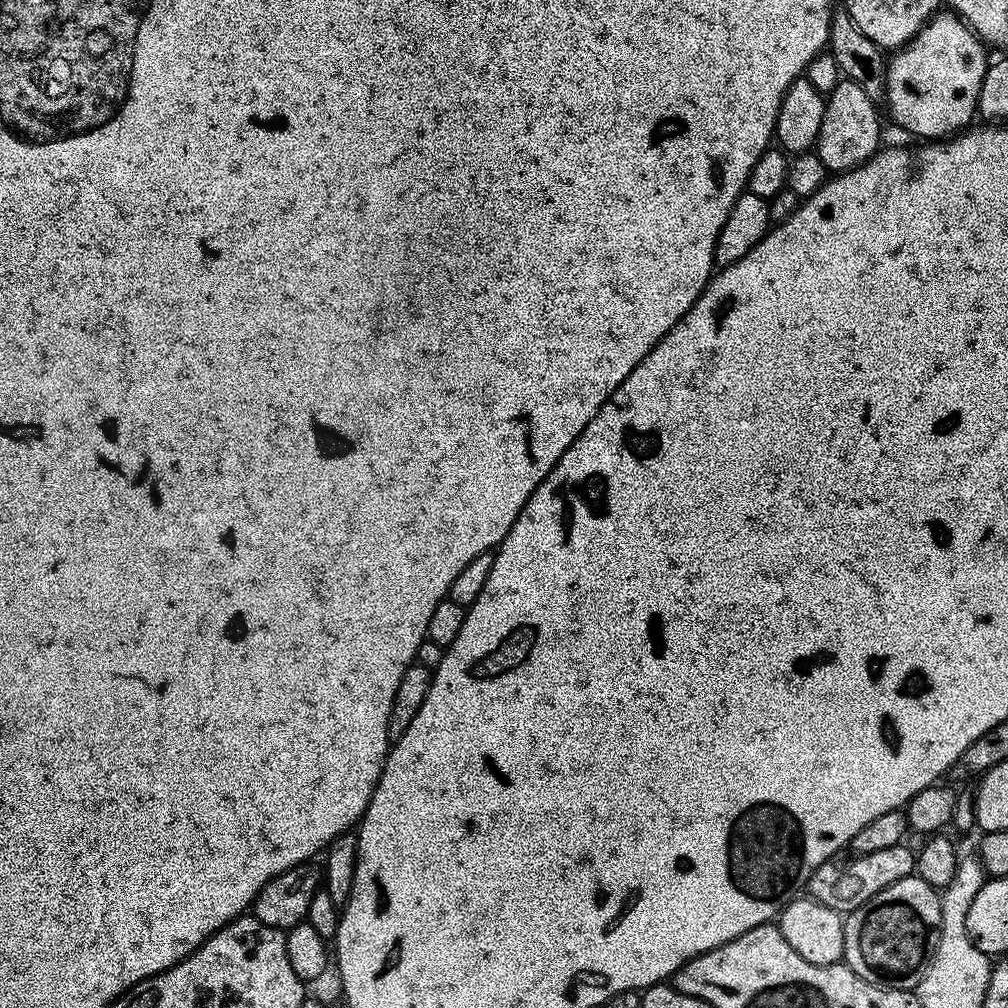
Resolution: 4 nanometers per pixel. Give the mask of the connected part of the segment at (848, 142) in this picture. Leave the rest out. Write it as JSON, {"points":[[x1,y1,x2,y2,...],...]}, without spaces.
{"points":[[847,78,841,81,841,84,833,86,832,93,827,93,822,114,822,128,818,130,814,149,816,157,832,174,849,172,859,164,865,164,869,158,876,155,882,144,882,128,880,132,877,105,868,97,866,90,862,90,862,86]]}

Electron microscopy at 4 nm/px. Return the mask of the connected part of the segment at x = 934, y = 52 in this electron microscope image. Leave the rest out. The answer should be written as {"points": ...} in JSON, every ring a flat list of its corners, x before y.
{"points":[[937,14,927,20,913,40,891,53,886,64,884,95,888,112,892,115,891,123,906,130,909,137,919,138,924,142,940,142,945,138,951,138,973,123,978,112,982,78,990,63,990,56,984,53,985,45,972,33,971,28,959,16,947,15]]}

